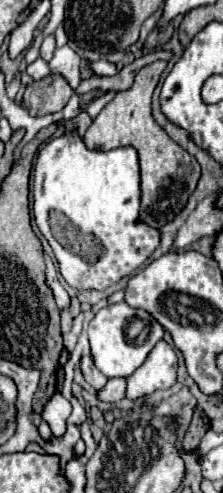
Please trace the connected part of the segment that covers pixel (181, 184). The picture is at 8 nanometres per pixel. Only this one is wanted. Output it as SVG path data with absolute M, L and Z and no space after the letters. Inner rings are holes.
M164 60L144 66L136 74L132 88L118 92L94 118L94 122L84 134L84 144L90 150L112 150L120 146L136 148L140 156L140 190L142 190L140 220L144 224L150 224L152 228L162 228L164 222L166 224L172 222L182 212L200 178L200 166L196 158L192 158L184 148L180 148L174 140L170 140L168 134L152 118L150 102L164 70L166 70Z

